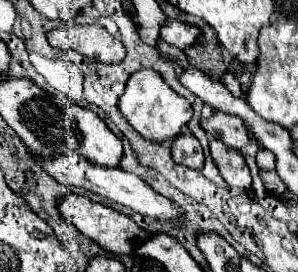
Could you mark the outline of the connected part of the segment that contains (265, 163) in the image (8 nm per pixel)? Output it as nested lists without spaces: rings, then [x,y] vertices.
[[[259,150],[255,158],[257,158],[257,166],[261,170],[273,170],[275,168],[275,158],[273,158],[273,154],[269,150]]]

